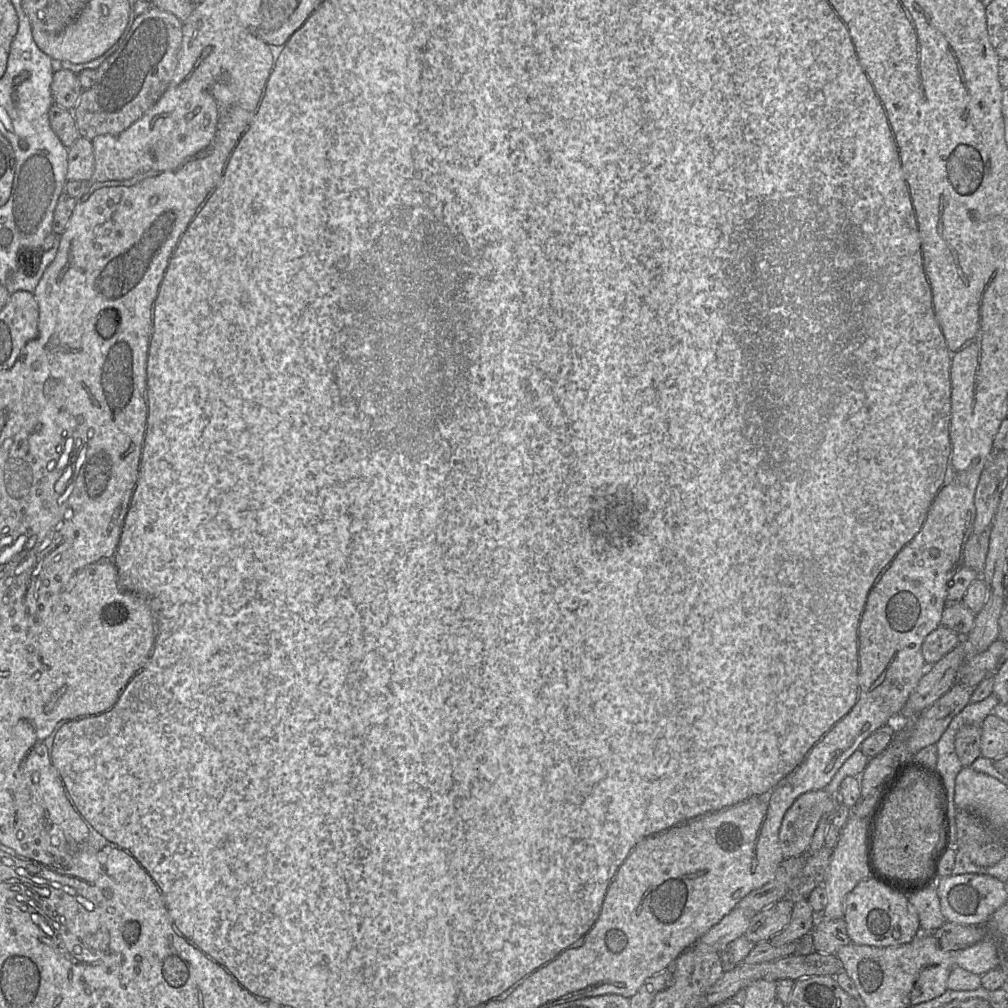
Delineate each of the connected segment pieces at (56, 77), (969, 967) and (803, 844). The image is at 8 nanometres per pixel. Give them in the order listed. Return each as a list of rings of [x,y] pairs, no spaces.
[[[62,68],[53,73],[51,82],[53,104],[73,112],[82,91],[79,77],[74,72]]]
[[[984,939],[966,949],[953,951],[955,966],[979,976],[998,967],[996,946],[992,940]]]
[[[815,790],[800,795],[794,801],[779,830],[784,859],[806,855],[817,825],[832,800],[833,797],[825,790]]]

